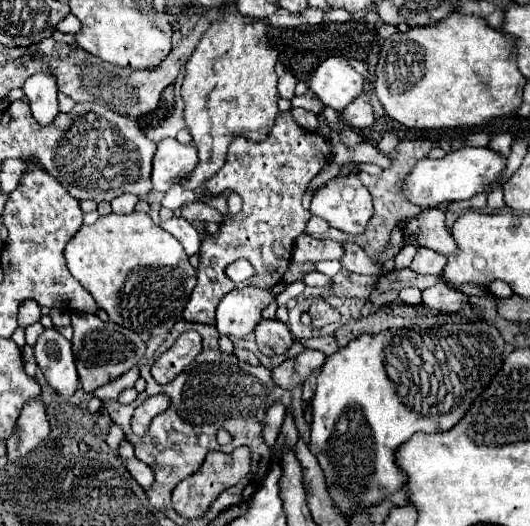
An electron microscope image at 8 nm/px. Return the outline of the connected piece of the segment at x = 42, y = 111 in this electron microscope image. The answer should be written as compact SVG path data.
M31 75L27 83L23 85L23 91L29 99L31 113L35 121L43 127L51 125L55 117L59 115L59 105L57 105L57 83L53 75Z

